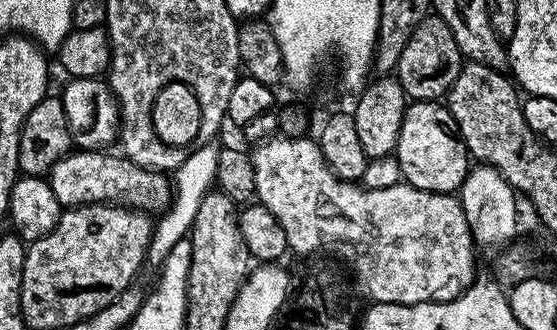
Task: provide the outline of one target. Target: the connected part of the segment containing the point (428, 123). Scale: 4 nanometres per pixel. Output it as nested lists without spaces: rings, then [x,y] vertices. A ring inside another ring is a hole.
[[[422,99],[407,103],[404,122],[400,126],[396,155],[403,181],[425,192],[457,193],[472,167],[471,157],[445,103],[433,104],[430,100]]]

